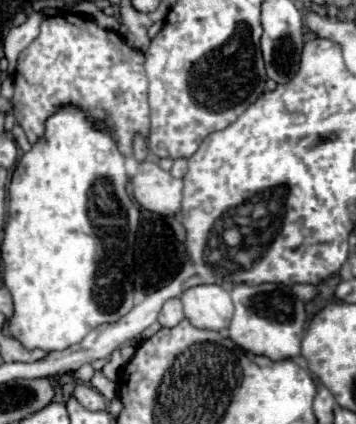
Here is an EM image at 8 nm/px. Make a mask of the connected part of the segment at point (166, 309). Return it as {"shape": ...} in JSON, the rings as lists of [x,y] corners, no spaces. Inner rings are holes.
{"shape":[[[171,298],[163,304],[161,312],[159,312],[159,324],[165,326],[165,328],[171,328],[171,326],[177,326],[181,320],[183,320],[183,304],[179,298]]]}

